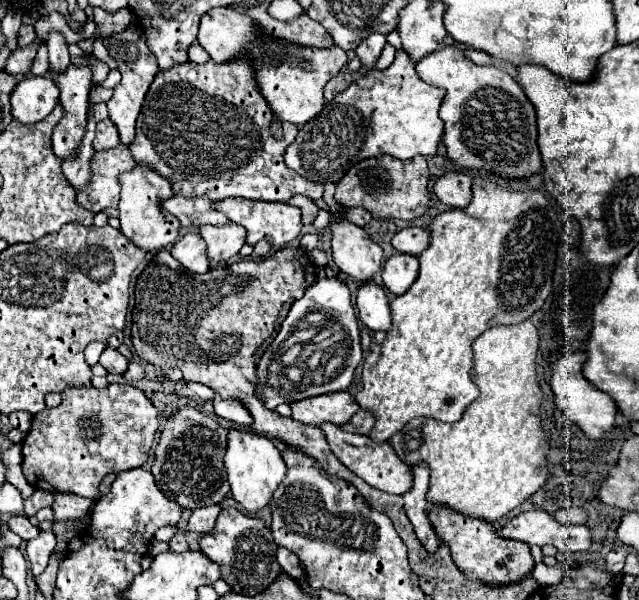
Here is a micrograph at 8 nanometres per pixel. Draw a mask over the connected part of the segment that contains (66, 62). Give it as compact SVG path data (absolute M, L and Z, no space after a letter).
M52 32L46 40L46 46L48 46L48 52L50 52L50 70L54 74L60 74L64 72L68 66L70 66L70 54L68 54L68 46L66 46L66 40L60 32Z

